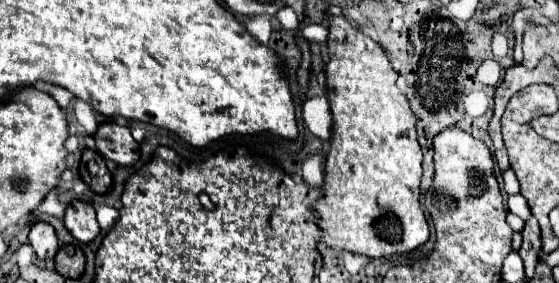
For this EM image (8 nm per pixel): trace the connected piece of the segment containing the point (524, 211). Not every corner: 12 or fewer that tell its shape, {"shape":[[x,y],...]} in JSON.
{"shape":[[521,193],[509,195],[507,207],[523,221],[531,217]]}

